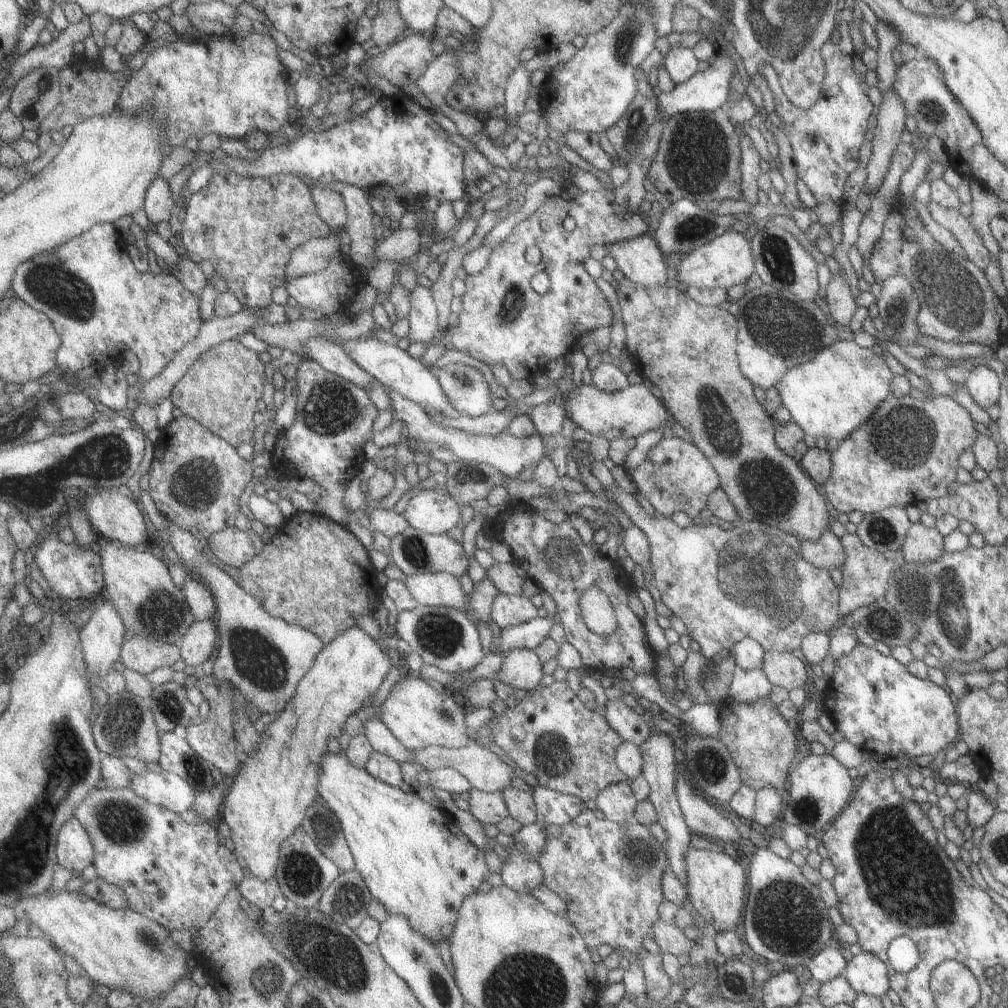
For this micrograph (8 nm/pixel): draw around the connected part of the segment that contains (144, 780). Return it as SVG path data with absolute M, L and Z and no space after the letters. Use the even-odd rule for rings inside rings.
M158 766L144 774L134 774L130 786L140 797L178 813L191 810L198 790L181 776Z

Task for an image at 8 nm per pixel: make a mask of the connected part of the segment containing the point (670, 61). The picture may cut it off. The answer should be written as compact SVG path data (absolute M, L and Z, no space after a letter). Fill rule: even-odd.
M675 44L669 47L662 57L660 66L666 70L668 76L676 84L687 80L687 78L697 72L698 60L690 47L685 44Z

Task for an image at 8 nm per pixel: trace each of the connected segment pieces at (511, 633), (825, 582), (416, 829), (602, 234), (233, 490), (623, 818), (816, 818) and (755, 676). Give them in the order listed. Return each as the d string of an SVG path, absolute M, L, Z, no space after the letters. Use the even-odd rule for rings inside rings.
M546 615L546 617L536 616L533 620L500 629L498 654L501 655L514 648L534 649L548 636L553 624L553 616Z
M609 487L606 490L606 498L619 507L619 510L631 520L631 524L635 525L647 539L650 548L650 568L652 571L652 585L657 588L660 601L672 612L672 616L676 616L685 625L687 636L695 640L699 645L699 653L707 660L715 659L722 651L729 651L730 648L742 638L750 638L755 641L764 651L787 651L798 648L801 639L809 633L825 633L831 627L840 623L841 616L838 614L838 590L837 585L833 583L827 570L814 567L812 564L805 562L799 554L800 542L793 536L780 531L779 529L770 527L759 521L743 521L738 519L734 524L726 525L721 528L718 525L691 525L689 527L680 528L671 521L670 517L661 515L649 515L643 511L643 508L637 503L632 494L617 487Z
M346 752L324 755L318 790L342 824L356 870L361 873L374 898L382 902L390 913L408 918L417 932L435 944L449 940L454 934L463 902L486 888L486 880L492 873L485 854L461 832L453 815L441 806L431 806L414 791L403 792L401 788L371 776L367 769L352 763Z
M605 189L583 191L577 198L564 200L555 194L545 198L543 203L525 220L521 220L509 232L502 242L498 243L490 256L487 256L487 266L476 275L463 278L466 290L463 294L463 306L459 310L458 325L450 327L446 350L463 352L492 367L495 364L505 366L511 379L530 380L535 373L542 372L545 364L563 357L582 334L611 325L611 311L604 295L595 282L587 274L583 259L588 256L593 244L604 244L630 239L647 230L647 220L642 220L639 213L625 210L614 201L611 191ZM571 216L575 221L573 230L565 230L561 224ZM528 246L537 246L541 252L539 266L525 260L525 250ZM545 272L549 277L549 288L543 294L531 289L529 280L534 274Z
M183 414L177 420L172 420L170 428L162 430L158 442L154 444L149 478L149 494L157 509L180 527L193 533L201 542L206 543L215 533L235 527L239 512L246 513L241 496L245 492L245 486L253 478L253 466L251 458L241 458L230 442L201 425L193 417Z
M625 781L605 786L595 795L593 801L605 819L619 824L626 823L638 803L630 786Z
M830 754L805 755L789 772L789 796L780 812L787 825L796 826L808 835L818 836L847 804L853 791L854 783L847 775L847 769Z
M735 665L731 670L725 698L750 703L763 697L769 698L771 686L761 669L743 670Z

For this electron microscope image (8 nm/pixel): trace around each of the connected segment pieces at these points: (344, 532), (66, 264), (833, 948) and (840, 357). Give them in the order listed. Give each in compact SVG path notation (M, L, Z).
M297 511L266 548L239 569L239 574L237 582L243 590L258 598L269 614L314 632L326 643L354 627L359 616L373 614L381 604L380 594L384 590L384 587L377 586L377 570L359 538L345 524L316 511Z
M113 223L97 224L81 237L67 241L66 245L55 250L55 254L45 253L24 262L15 273L12 286L19 298L43 311L54 323L55 330L62 338L58 367L63 371L77 375L83 368L91 369L91 364L97 362L97 356L119 356L125 350L132 351L138 357L139 380L136 385L130 386L129 414L139 406L138 396L142 386L162 373L178 352L198 337L205 320L199 314L200 295L187 290L183 281L170 271L163 272L152 267L145 273L139 272L127 252L127 245Z
M835 943L825 945L813 958L803 964L811 979L815 982L825 982L835 978L846 967L847 955Z
M843 335L829 346L824 346L807 362L798 364L784 372L776 382L775 388L783 405L793 421L804 432L812 437L823 437L828 440L842 441L859 426L863 425L876 411L882 400L890 393L890 382L894 374L889 371L883 356L874 348L859 347L851 337Z

